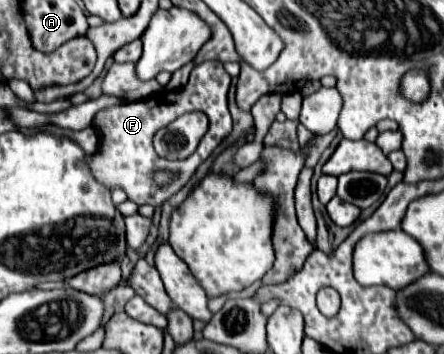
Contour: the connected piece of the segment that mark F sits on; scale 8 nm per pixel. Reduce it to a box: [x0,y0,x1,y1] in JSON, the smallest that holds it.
[85,61,233,207]

